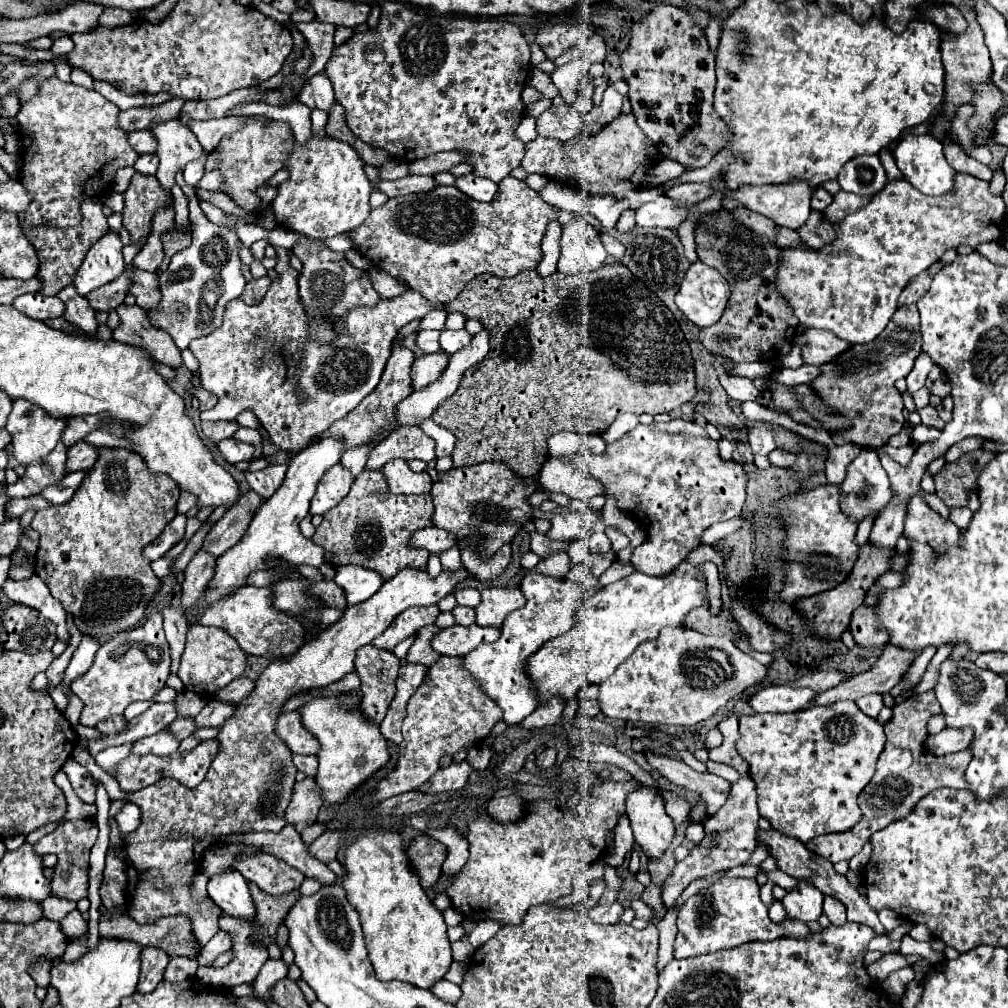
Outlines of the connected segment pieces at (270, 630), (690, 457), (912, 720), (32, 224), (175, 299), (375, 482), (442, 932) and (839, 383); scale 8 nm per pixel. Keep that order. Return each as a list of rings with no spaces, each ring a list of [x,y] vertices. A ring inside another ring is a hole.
[[[254,586],[236,588],[232,594],[222,596],[220,600],[216,600],[216,604],[208,606],[206,612],[200,616],[200,624],[228,630],[230,636],[238,640],[240,648],[246,654],[266,658],[292,656],[304,644],[302,626],[292,616],[272,608],[272,592],[268,588],[254,588]]]
[[[686,420],[652,422],[648,426],[640,424],[628,434],[624,434],[620,440],[608,444],[602,454],[594,454],[592,450],[586,448],[576,454],[554,456],[554,458],[570,462],[578,470],[598,480],[604,486],[604,496],[614,498],[620,510],[628,512],[628,516],[632,516],[646,528],[646,540],[632,552],[632,564],[636,570],[650,576],[670,574],[680,562],[686,560],[686,556],[694,548],[700,546],[700,538],[706,528],[710,528],[714,522],[722,522],[738,516],[746,502],[748,474],[742,462],[724,460],[718,452],[718,444],[712,438],[704,434],[698,436],[688,434]]]
[[[934,690],[912,696],[892,708],[892,718],[890,718],[890,722],[884,724],[886,748],[878,758],[876,774],[858,796],[858,806],[862,810],[860,824],[856,828],[850,828],[848,832],[812,838],[808,842],[808,848],[812,848],[812,852],[816,852],[816,856],[824,856],[832,864],[840,862],[840,860],[850,860],[864,848],[864,844],[870,840],[870,836],[876,830],[886,828],[894,820],[906,818],[912,812],[912,808],[916,806],[916,802],[920,798],[924,798],[928,792],[942,788],[942,786],[966,788],[964,770],[972,760],[970,750],[964,750],[958,754],[948,754],[948,756],[930,756],[924,752],[928,720],[940,712],[942,712],[942,708],[936,700]]]
[[[56,76],[52,80],[46,80],[40,84],[36,96],[32,96],[26,102],[20,102],[20,110],[14,116],[16,120],[16,132],[22,140],[22,170],[20,170],[20,182],[28,188],[28,194],[32,196],[32,204],[28,210],[18,214],[20,230],[26,236],[32,228],[68,228],[76,226],[82,220],[82,204],[84,200],[92,200],[94,196],[102,196],[104,190],[114,180],[116,170],[132,166],[138,160],[138,152],[132,150],[128,144],[128,132],[120,128],[118,124],[118,106],[108,102],[102,94],[76,86],[72,82],[62,82]]]
[[[186,186],[182,190],[188,198],[190,208],[192,244],[176,252],[170,260],[170,266],[164,272],[158,272],[160,304],[156,304],[152,312],[146,310],[150,324],[168,332],[180,350],[188,348],[190,342],[196,340],[198,336],[214,332],[224,320],[226,304],[230,300],[240,298],[246,286],[246,280],[240,272],[242,262],[238,258],[238,242],[240,242],[238,236],[234,232],[218,228],[206,218],[194,188]]]
[[[366,470],[354,478],[348,496],[324,514],[324,520],[316,528],[312,540],[326,550],[324,556],[330,566],[360,564],[364,568],[376,570],[388,580],[400,568],[426,566],[428,550],[414,548],[410,538],[416,530],[434,526],[432,512],[434,506],[430,494],[392,494],[388,492],[382,470]]]
[[[364,826],[360,830],[356,828],[350,830],[356,834],[356,838],[352,840],[352,844],[348,844],[344,854],[346,876],[342,878],[342,888],[346,890],[348,902],[360,914],[362,930],[366,936],[366,948],[370,952],[370,960],[376,970],[376,976],[380,980],[402,980],[418,988],[430,988],[436,980],[444,978],[444,974],[452,964],[452,950],[446,934],[448,926],[442,918],[442,912],[426,896],[424,888],[416,878],[416,872],[412,870],[412,864],[408,862],[404,836],[396,830],[386,830],[386,828]]]
[[[916,304],[898,308],[888,328],[872,344],[854,344],[836,360],[820,366],[820,376],[810,382],[812,392],[824,402],[832,414],[842,414],[848,422],[848,430],[832,432],[836,446],[856,444],[860,448],[882,448],[890,436],[902,430],[904,404],[902,394],[894,388],[898,378],[906,378],[914,366],[916,356],[922,352],[920,344],[920,318]]]

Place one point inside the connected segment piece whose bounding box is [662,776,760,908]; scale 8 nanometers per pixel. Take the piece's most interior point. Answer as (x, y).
(730, 840)

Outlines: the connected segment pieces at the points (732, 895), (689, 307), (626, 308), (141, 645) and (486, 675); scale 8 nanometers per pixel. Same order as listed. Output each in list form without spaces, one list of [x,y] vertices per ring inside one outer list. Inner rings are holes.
[[[736,878],[736,880],[720,880],[704,890],[700,890],[696,896],[688,898],[686,904],[682,906],[680,914],[678,914],[678,936],[674,942],[674,956],[676,958],[690,958],[690,956],[700,956],[700,954],[708,954],[708,952],[716,952],[722,948],[734,948],[740,946],[744,942],[752,942],[752,940],[776,940],[780,936],[792,936],[798,940],[808,938],[810,928],[798,920],[784,920],[782,924],[774,924],[768,918],[768,910],[760,900],[760,886],[756,884],[754,878]]]
[[[694,262],[676,294],[676,306],[680,312],[700,328],[708,328],[716,324],[728,304],[730,286],[716,272],[716,268],[708,268],[704,262]]]
[[[606,262],[604,268],[598,268],[596,272],[590,272],[588,276],[560,276],[560,272],[554,272],[546,278],[538,274],[536,268],[532,272],[520,272],[520,276],[496,280],[496,276],[476,276],[470,280],[470,284],[460,292],[459,296],[449,304],[445,305],[447,312],[458,311],[467,319],[476,319],[480,321],[490,332],[490,352],[484,360],[472,366],[458,388],[454,396],[450,396],[434,414],[432,420],[450,430],[458,440],[456,448],[452,452],[452,462],[454,466],[472,466],[478,462],[504,462],[514,474],[518,476],[534,476],[540,472],[542,464],[548,458],[548,446],[546,438],[554,432],[568,430],[568,432],[578,432],[578,434],[602,434],[608,430],[608,426],[614,422],[614,418],[622,412],[632,412],[632,414],[662,414],[662,412],[672,412],[678,406],[686,404],[688,400],[694,398],[696,394],[696,380],[694,380],[694,362],[690,356],[690,346],[674,318],[674,314],[662,304],[662,300],[650,292],[632,272],[620,264],[620,262]]]
[[[154,612],[146,616],[140,626],[118,632],[114,638],[102,644],[90,670],[70,684],[72,692],[84,702],[79,723],[82,726],[95,727],[108,716],[124,714],[124,710],[136,700],[152,700],[166,686],[168,674],[168,642],[162,630],[162,616]]]
[[[538,572],[526,574],[520,582],[520,590],[526,598],[526,604],[506,616],[500,640],[492,644],[480,644],[480,648],[464,656],[464,664],[470,674],[480,682],[482,690],[504,710],[502,720],[506,724],[520,724],[538,706],[538,692],[524,670],[526,660],[546,640],[568,632],[572,628],[576,610],[580,610],[584,606],[584,600],[594,594],[594,588],[588,584],[580,584],[568,578],[552,578]]]

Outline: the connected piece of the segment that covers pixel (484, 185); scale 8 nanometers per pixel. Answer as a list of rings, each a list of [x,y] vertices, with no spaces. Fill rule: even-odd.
[[[466,174],[456,178],[456,188],[464,192],[466,196],[478,200],[478,202],[490,202],[498,190],[498,186],[488,178],[478,178],[476,174]]]

